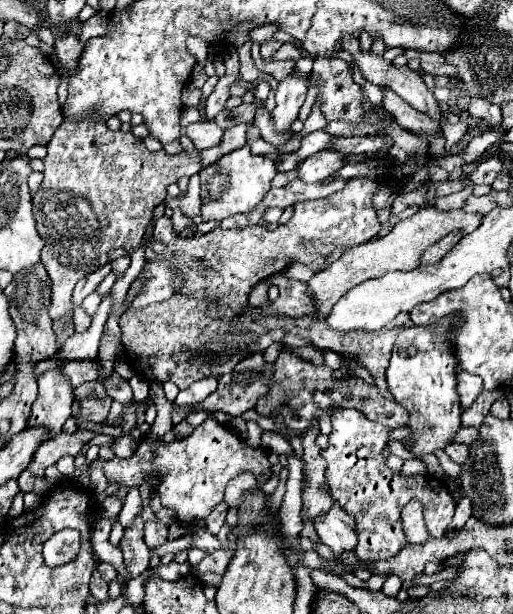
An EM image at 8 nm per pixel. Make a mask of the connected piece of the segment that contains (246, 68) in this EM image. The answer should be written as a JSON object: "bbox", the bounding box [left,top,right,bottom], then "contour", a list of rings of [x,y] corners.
{"bbox":[236,41,268,82],"contour":[[[248,41],[236,48],[236,52],[240,56],[240,80],[244,80],[244,82],[260,82],[260,80],[266,80],[268,76],[262,74],[260,70],[256,70],[256,66],[252,64],[250,52],[244,52],[244,49],[249,49],[251,46],[252,42]]]}

